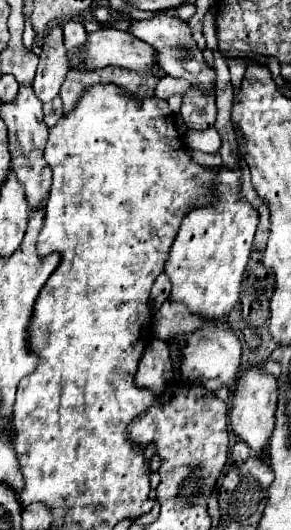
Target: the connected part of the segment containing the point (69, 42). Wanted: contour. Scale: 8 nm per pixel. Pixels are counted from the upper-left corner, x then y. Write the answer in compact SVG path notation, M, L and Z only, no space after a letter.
M68 19L64 23L64 45L66 49L76 49L82 47L86 43L86 29L80 21L72 21Z

